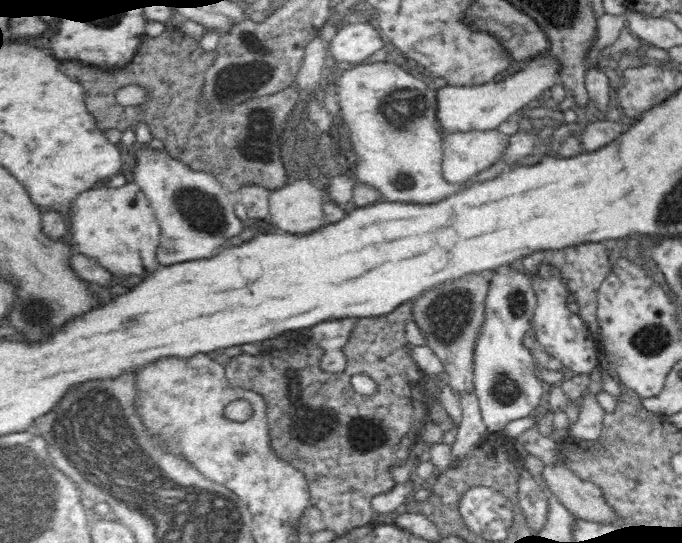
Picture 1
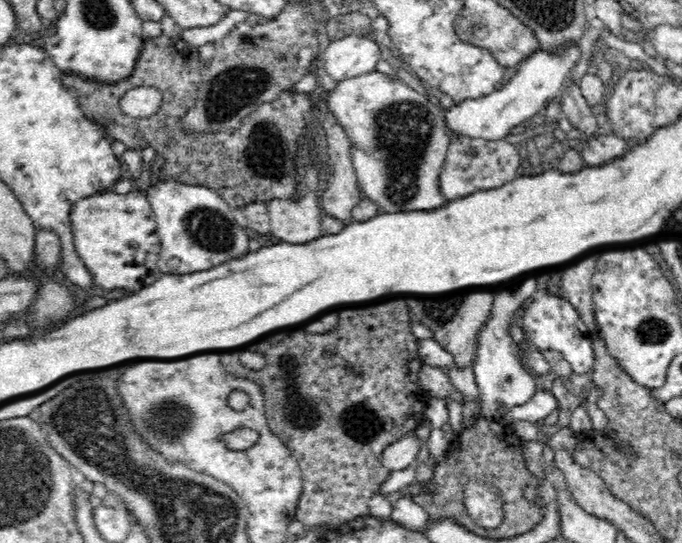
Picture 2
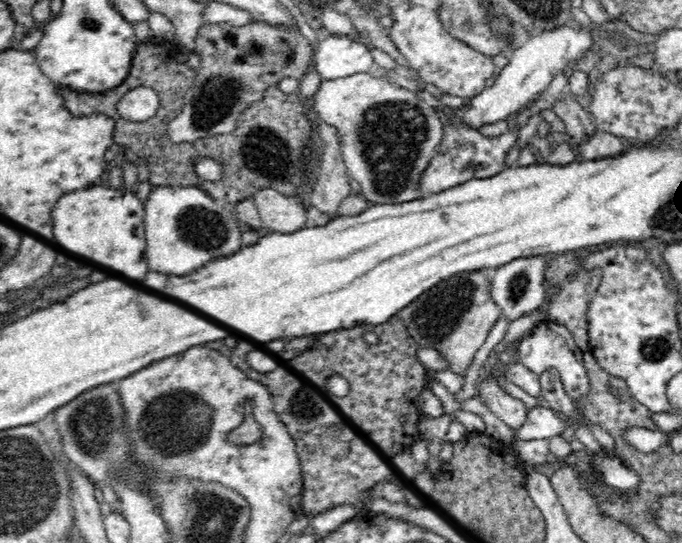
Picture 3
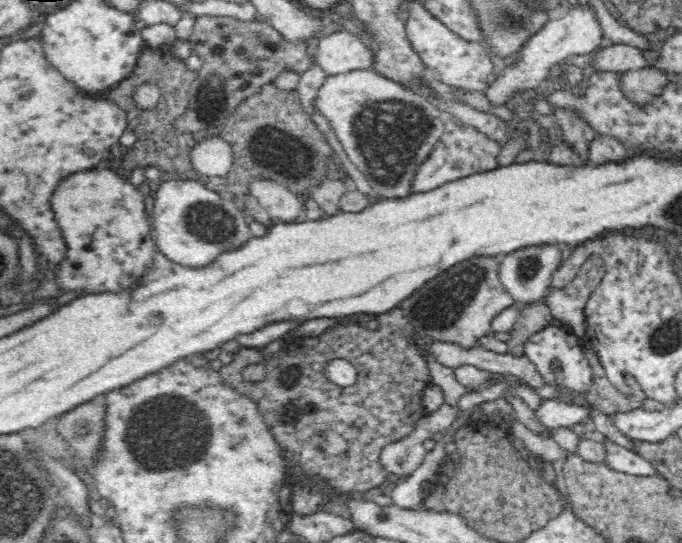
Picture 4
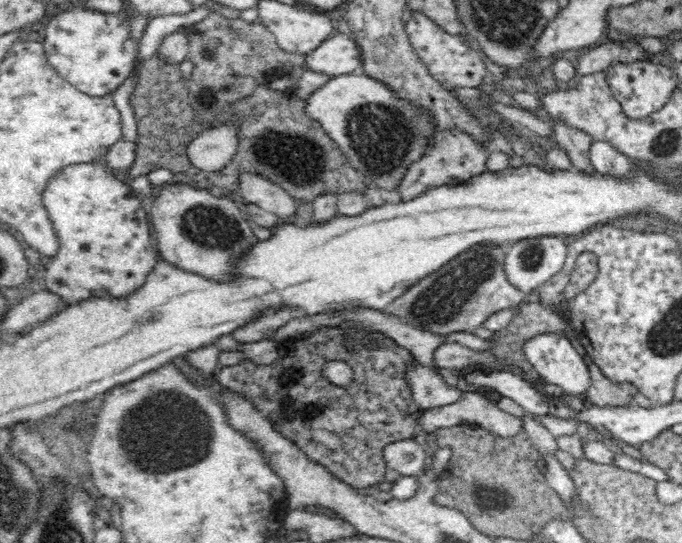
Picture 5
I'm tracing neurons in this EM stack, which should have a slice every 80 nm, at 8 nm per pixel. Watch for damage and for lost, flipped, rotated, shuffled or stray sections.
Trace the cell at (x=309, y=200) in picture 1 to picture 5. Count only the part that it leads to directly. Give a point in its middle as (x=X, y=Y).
(x=256, y=189)

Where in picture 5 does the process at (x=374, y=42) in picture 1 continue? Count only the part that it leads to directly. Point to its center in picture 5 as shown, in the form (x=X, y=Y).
(x=340, y=55)

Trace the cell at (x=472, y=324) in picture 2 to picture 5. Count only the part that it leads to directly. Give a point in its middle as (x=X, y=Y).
(x=461, y=295)

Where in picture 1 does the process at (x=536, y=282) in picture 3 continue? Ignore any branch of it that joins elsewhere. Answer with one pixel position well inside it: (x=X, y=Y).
(x=505, y=378)

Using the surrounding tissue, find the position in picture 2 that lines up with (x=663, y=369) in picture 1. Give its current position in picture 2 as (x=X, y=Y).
(x=661, y=360)

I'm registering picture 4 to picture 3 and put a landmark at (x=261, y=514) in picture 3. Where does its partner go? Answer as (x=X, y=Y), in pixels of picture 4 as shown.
(x=255, y=523)

